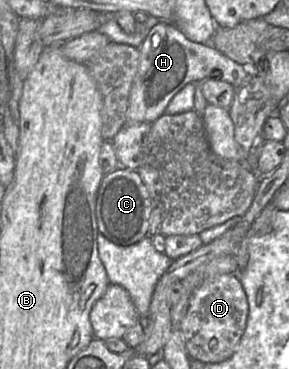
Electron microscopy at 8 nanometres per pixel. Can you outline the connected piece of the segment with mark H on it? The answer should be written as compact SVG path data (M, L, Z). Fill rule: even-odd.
M159 22L152 27L147 37L139 48L140 57L138 70L133 81L130 94L129 105L126 113L126 123L148 122L154 123L160 116L165 114L165 109L171 99L188 83L202 83L212 77L212 71L217 69L221 72L220 80L232 84L234 87L247 83L253 76L250 68L242 66L231 60L220 51L215 49L210 43L199 44L189 40L172 23Z

